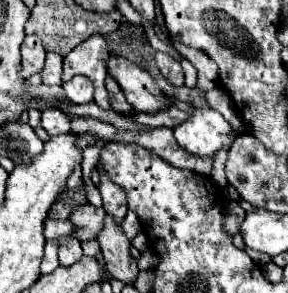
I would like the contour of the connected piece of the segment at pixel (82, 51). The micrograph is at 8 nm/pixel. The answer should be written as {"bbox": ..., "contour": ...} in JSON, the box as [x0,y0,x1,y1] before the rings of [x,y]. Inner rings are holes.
{"bbox":[63,34,112,110],"contour":[[[93,34],[63,58],[63,82],[71,80],[77,74],[91,78],[95,86],[94,102],[105,110],[112,109],[105,87],[107,58],[109,48],[101,34]]]}

